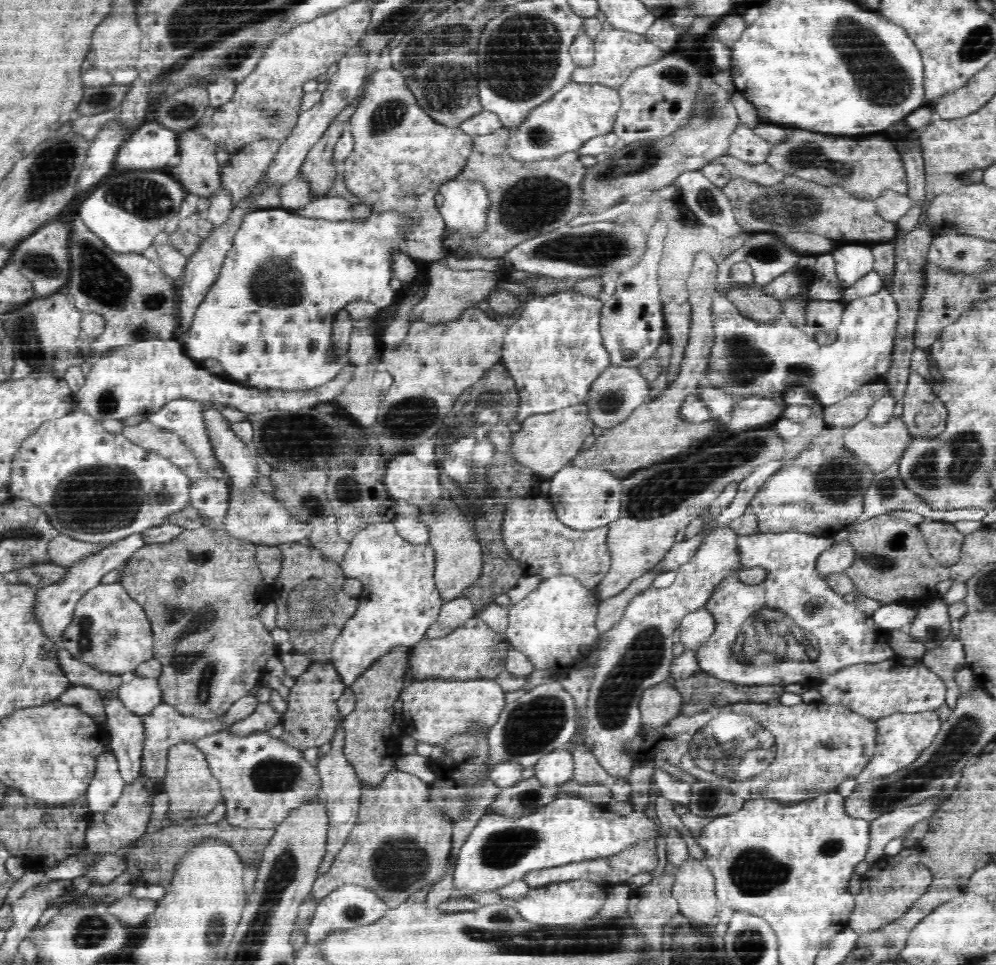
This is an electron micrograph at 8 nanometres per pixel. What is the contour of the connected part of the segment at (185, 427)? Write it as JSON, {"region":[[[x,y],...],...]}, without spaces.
{"region":[[[189,399],[170,400],[170,403],[164,404],[157,412],[146,414],[147,421],[154,427],[163,431],[174,433],[194,454],[195,463],[198,464],[198,470],[202,471],[203,476],[214,479],[214,482],[224,483],[224,485],[233,486],[233,473],[229,472],[222,461],[218,461],[218,454],[214,449],[213,441],[208,436],[207,429],[201,414],[201,404],[198,401]]]}

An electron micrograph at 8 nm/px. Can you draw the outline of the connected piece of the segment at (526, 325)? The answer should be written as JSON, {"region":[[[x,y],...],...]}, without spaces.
{"region":[[[576,288],[527,300],[514,324],[507,328],[501,350],[520,392],[520,404],[511,421],[522,423],[534,414],[583,403],[592,382],[612,365],[601,335],[603,306],[599,297]]]}

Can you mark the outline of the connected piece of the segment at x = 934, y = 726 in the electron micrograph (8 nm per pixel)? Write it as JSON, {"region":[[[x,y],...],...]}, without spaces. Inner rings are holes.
{"region":[[[936,711],[921,713],[895,712],[875,720],[877,728],[877,743],[870,762],[855,778],[858,783],[867,783],[872,779],[882,778],[912,764],[924,748],[928,748],[941,729],[941,722]]]}

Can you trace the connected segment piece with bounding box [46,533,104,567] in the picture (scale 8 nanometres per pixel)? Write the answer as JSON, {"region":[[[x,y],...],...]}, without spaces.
{"region":[[[59,533],[56,537],[48,540],[46,553],[49,562],[68,567],[70,564],[74,564],[76,560],[80,560],[82,556],[86,556],[90,552],[96,552],[103,546],[101,544],[82,542]]]}

